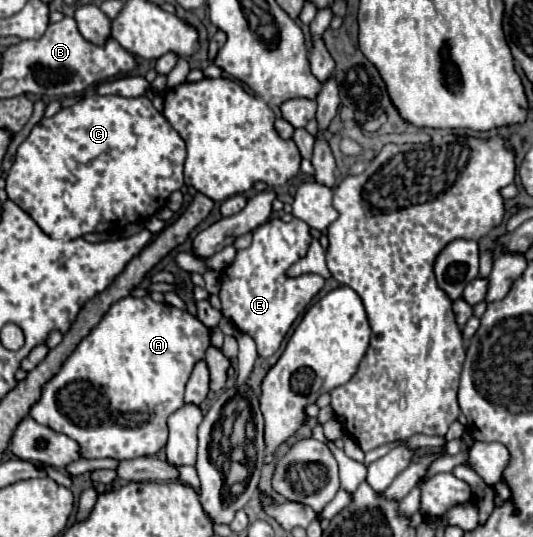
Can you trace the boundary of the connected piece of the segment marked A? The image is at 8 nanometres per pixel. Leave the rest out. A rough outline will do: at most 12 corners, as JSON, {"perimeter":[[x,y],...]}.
{"perimeter":[[150,297],[110,307],[30,417],[86,459],[166,445],[210,331]]}

